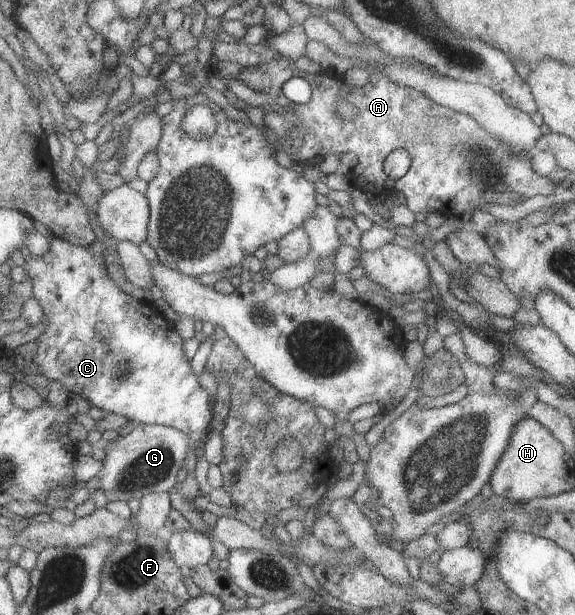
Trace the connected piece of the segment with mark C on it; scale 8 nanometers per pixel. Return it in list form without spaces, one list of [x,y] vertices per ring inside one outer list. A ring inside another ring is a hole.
[[[106,233],[106,240],[104,244],[102,242],[95,242],[89,247],[83,247],[80,245],[75,245],[54,236],[48,238],[49,251],[43,255],[28,255],[25,257],[24,270],[27,272],[27,276],[30,276],[33,280],[33,297],[37,300],[38,304],[41,305],[43,314],[45,315],[45,320],[47,325],[45,326],[44,332],[39,336],[39,343],[37,344],[37,351],[33,356],[33,362],[35,362],[38,367],[38,372],[41,374],[42,379],[55,380],[62,384],[69,393],[74,392],[84,397],[91,406],[96,406],[102,410],[108,410],[109,413],[117,414],[121,417],[126,417],[128,420],[136,423],[144,423],[145,425],[166,425],[169,427],[177,428],[187,435],[206,435],[210,430],[210,420],[212,418],[212,404],[211,398],[208,391],[201,385],[201,380],[199,377],[194,376],[192,372],[192,366],[190,366],[189,360],[186,358],[183,344],[184,341],[182,336],[176,332],[173,326],[173,322],[169,321],[163,312],[160,312],[153,302],[141,301],[140,299],[134,298],[130,294],[126,294],[124,290],[118,287],[118,284],[111,280],[108,273],[102,264],[106,260],[104,256],[104,248],[106,246],[111,247],[111,249],[117,250],[118,241],[109,233]],[[127,368],[127,373],[122,373],[120,375],[120,369],[124,370]]]

